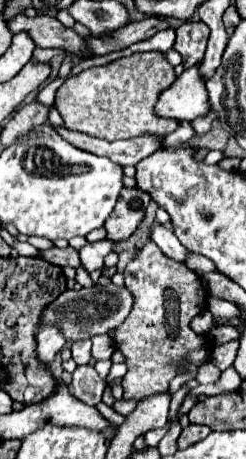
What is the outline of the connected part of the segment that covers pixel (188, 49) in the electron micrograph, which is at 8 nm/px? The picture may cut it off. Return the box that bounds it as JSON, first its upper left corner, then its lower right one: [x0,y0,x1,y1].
[173,21,209,69]

